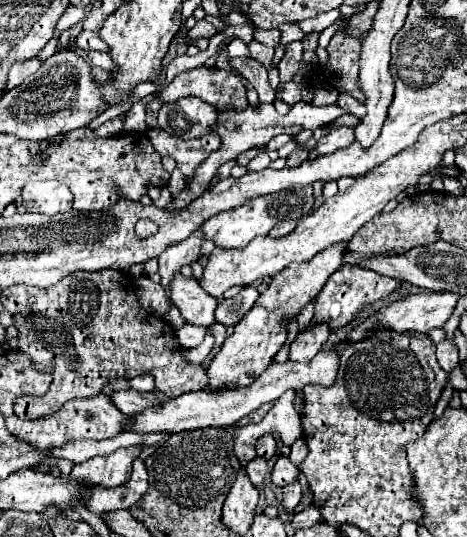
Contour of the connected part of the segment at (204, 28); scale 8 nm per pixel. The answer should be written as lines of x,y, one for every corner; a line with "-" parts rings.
202,19
197,21
193,29
189,29
187,37
189,37
189,39
201,39
201,37
207,37
207,39
209,39
209,37
213,37
216,32
216,29
214,30
214,26
211,25
211,23

